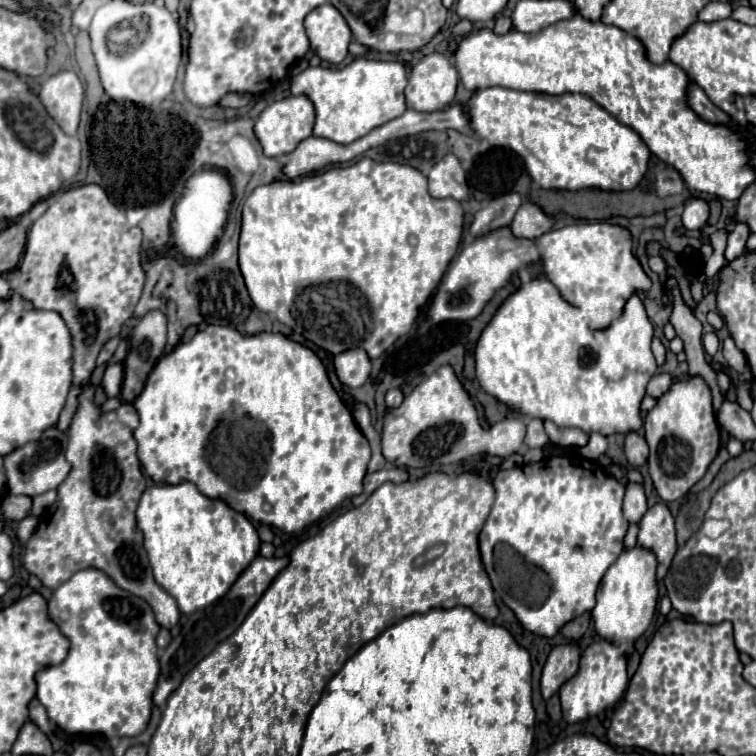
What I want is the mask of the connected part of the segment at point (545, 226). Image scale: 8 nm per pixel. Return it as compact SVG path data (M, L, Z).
M524 201L512 221L512 233L516 237L540 237L542 233L550 231L552 225L556 223L556 219L552 215L546 215L544 209L532 201Z

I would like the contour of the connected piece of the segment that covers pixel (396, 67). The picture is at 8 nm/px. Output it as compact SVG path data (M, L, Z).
M356 59L344 67L308 67L292 77L292 95L306 95L316 109L314 135L336 143L352 143L368 131L400 117L406 111L406 69L396 61Z

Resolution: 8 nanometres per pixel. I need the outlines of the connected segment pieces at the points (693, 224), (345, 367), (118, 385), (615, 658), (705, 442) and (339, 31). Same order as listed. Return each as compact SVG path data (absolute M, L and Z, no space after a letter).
M692 199L686 203L682 213L682 223L688 231L700 231L708 223L710 207L704 199Z
M352 349L352 351L344 351L340 355L334 357L334 367L338 373L338 379L346 385L346 387L362 387L370 375L370 359L366 355L364 349Z
M110 363L106 373L104 373L104 391L108 397L118 397L124 381L124 365L122 363Z
M594 641L588 647L584 647L576 675L560 687L562 715L568 723L576 723L576 721L594 717L594 715L614 707L622 699L626 687L628 687L626 655L608 641Z
M678 375L672 391L662 395L652 411L644 419L646 441L650 445L650 477L658 495L664 501L676 501L688 493L688 489L700 481L720 449L720 431L712 411L712 395L708 385L700 379L688 379Z
M324 3L310 11L304 19L304 29L312 51L332 65L338 65L348 55L352 31L340 11L332 3Z

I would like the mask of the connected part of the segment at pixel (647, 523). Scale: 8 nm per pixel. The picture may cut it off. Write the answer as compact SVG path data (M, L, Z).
M656 503L646 511L642 521L638 523L638 547L644 547L656 555L658 571L656 577L662 579L672 563L676 553L676 531L674 531L674 517L664 503Z

